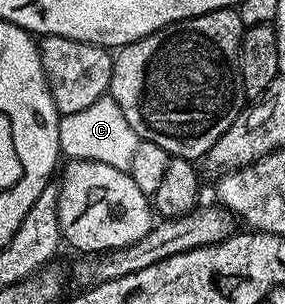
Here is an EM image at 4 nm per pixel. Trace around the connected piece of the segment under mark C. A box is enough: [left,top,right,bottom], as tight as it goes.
[57,97,138,171]

